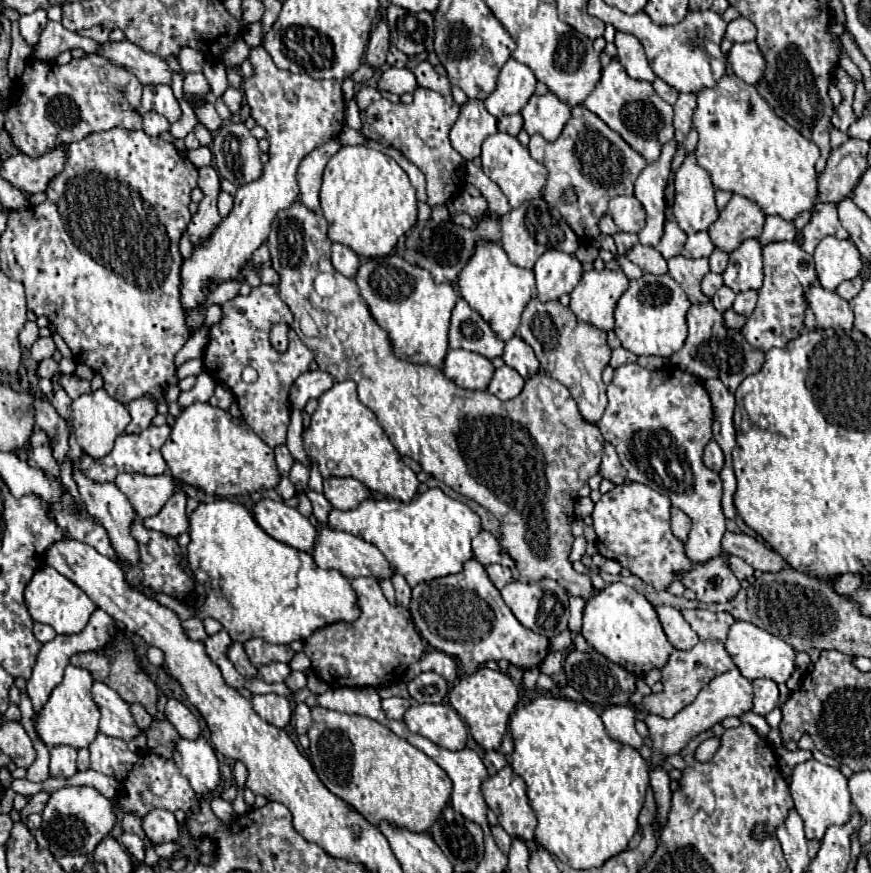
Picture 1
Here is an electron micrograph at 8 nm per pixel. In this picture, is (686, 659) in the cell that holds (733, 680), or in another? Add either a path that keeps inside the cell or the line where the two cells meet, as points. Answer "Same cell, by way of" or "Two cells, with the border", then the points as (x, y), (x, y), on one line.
Two cells, with the border (676, 715), (683, 708), (692, 704), (699, 695), (699, 692), (713, 678), (725, 674), (725, 672), (736, 667)

